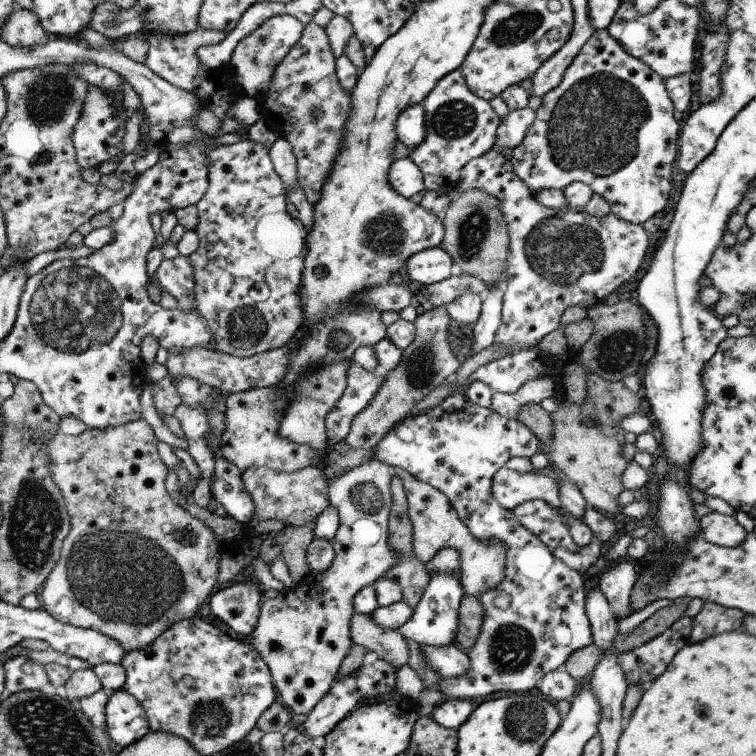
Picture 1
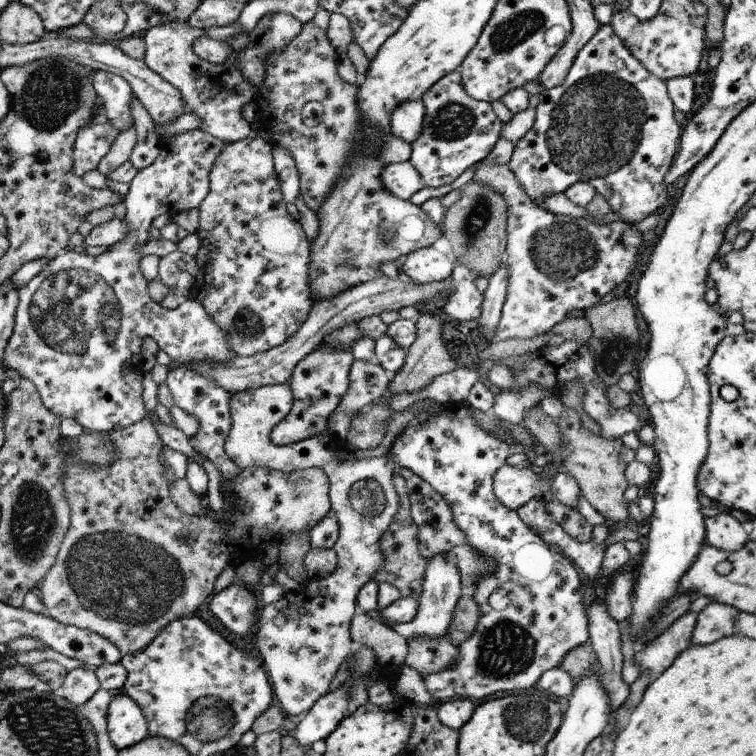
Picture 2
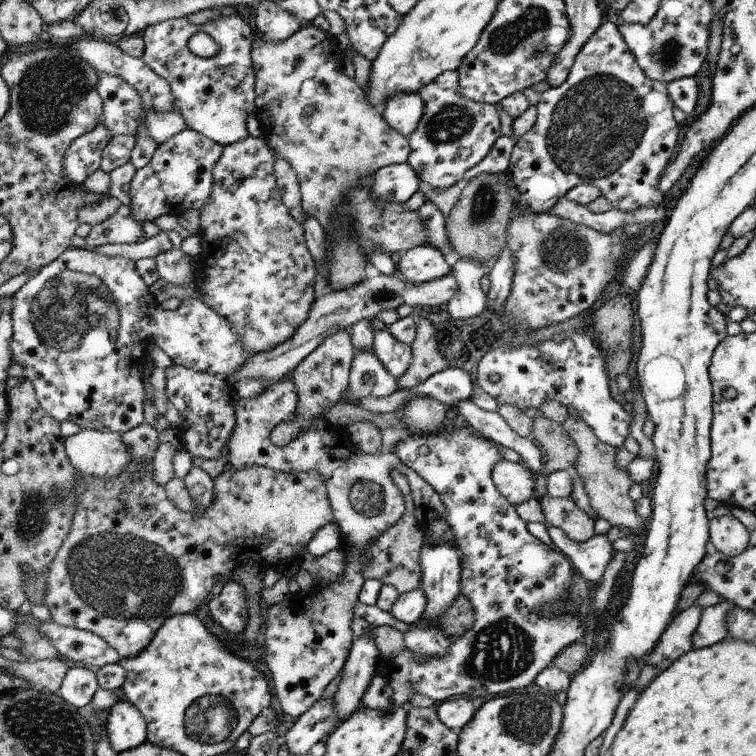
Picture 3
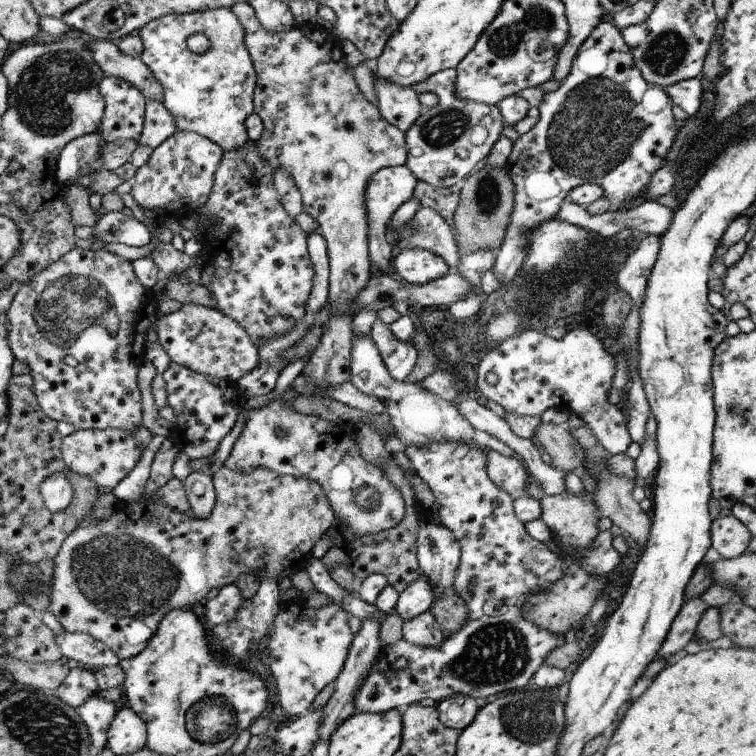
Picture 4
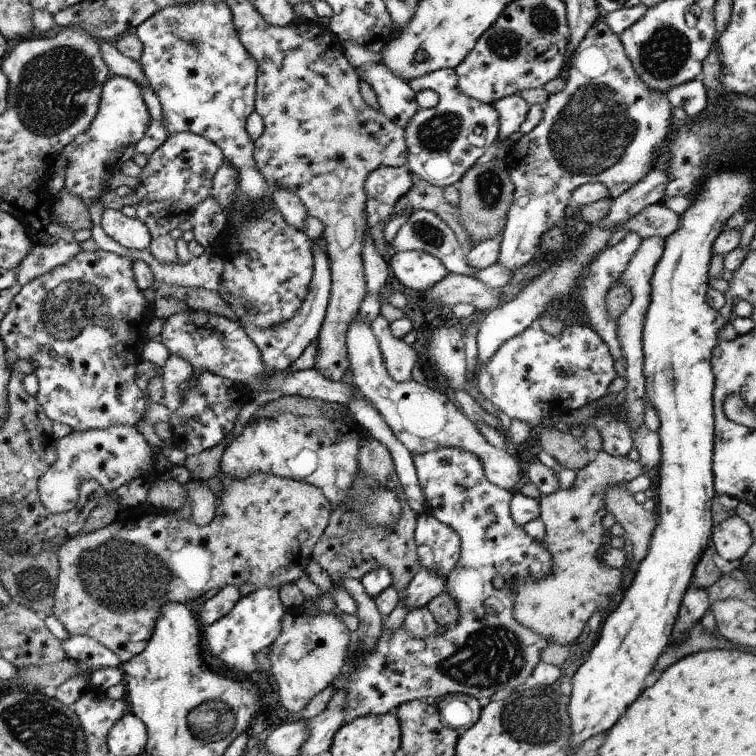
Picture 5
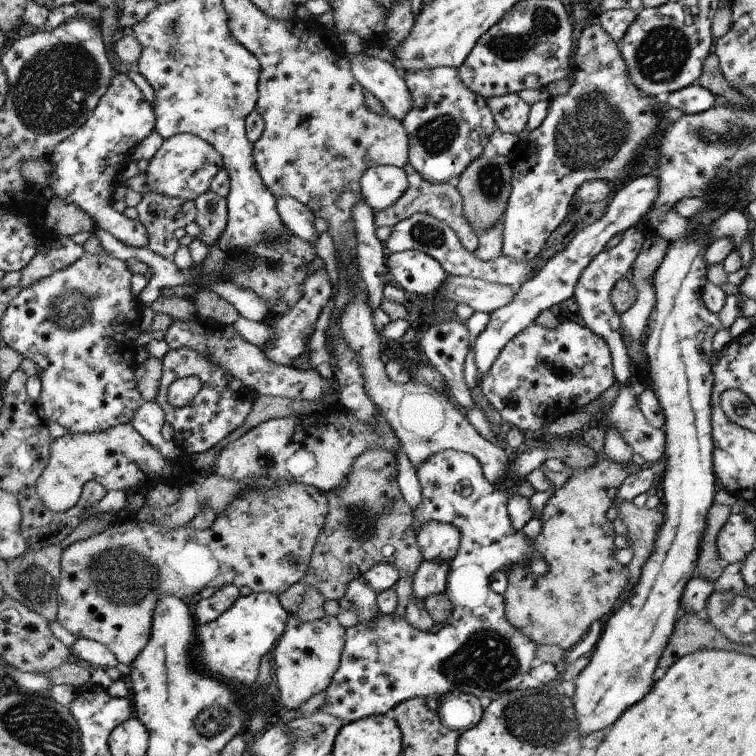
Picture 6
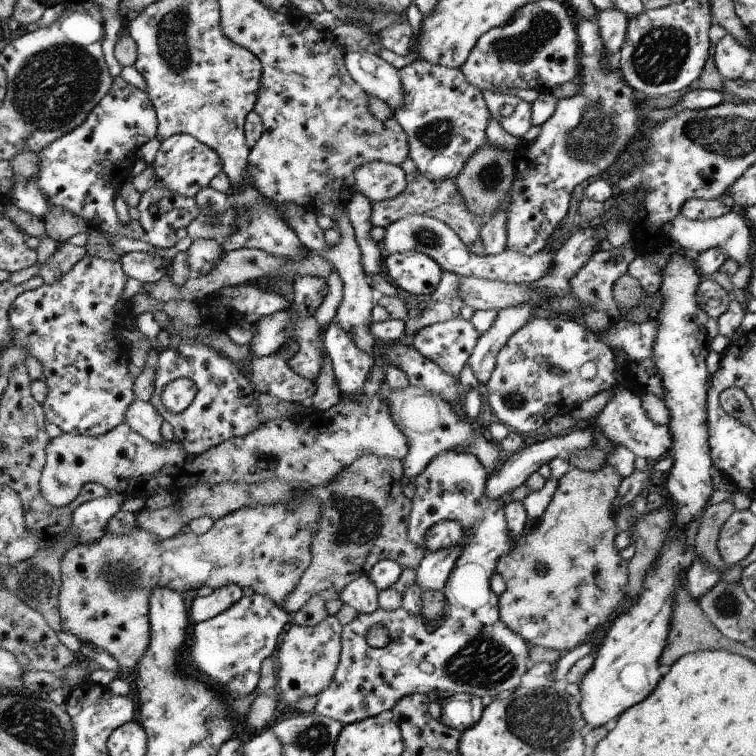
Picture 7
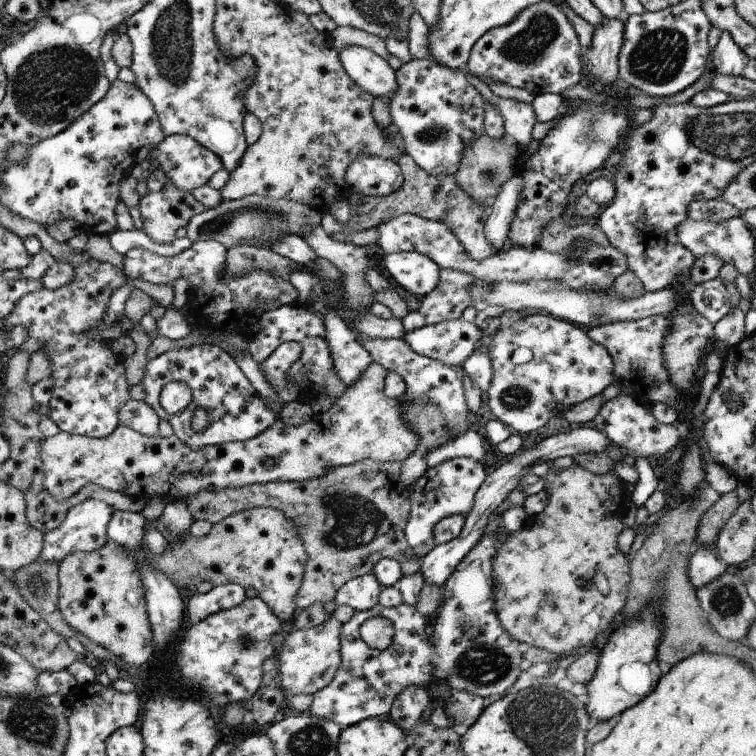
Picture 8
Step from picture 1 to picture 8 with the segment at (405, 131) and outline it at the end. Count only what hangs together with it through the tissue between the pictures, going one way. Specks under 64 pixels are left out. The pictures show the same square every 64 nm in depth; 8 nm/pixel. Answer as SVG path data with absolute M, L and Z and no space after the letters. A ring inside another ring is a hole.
M347 46L339 52L339 56L345 71L363 91L388 103L392 100L398 83L396 70L386 59L359 46Z

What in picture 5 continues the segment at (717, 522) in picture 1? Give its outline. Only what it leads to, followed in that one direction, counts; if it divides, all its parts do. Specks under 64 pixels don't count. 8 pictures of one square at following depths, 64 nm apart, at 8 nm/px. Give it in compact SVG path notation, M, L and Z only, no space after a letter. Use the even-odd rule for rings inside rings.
M737 515L728 516L720 524L713 526L711 532L714 551L730 563L740 562L753 542L750 526Z

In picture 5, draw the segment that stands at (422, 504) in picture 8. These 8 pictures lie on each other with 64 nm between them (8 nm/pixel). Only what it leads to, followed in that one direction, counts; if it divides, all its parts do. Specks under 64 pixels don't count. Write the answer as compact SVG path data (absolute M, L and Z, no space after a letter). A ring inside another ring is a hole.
M446 447L437 448L425 453L413 454L413 463L419 478L419 482L422 484L422 490L425 494L425 504L426 512L424 514L430 514L434 518L437 518L440 522L446 523L449 527L452 527L458 534L461 540L461 555L456 566L452 569L446 582L447 591L452 595L452 598L457 602L459 608L458 622L453 629L448 629L442 635L436 635L427 639L415 639L412 638L402 627L395 631L384 631L381 633L379 641L376 643L374 650L369 655L362 655L359 653L355 654L357 647L355 646L354 633L353 639L349 646L349 652L347 653L347 664L343 668L342 674L338 675L333 686L335 690L344 689L347 692L347 705L345 708L345 722L350 722L356 717L366 716L366 715L383 715L387 712L396 710L401 704L409 703L415 700L427 700L432 702L437 702L444 698L446 695L453 695L460 693L463 695L468 695L480 700L480 698L486 698L487 700L496 694L498 690L515 690L526 682L526 678L532 674L534 667L541 660L541 652L550 644L546 640L546 637L542 635L537 635L531 628L525 627L520 624L513 615L515 596L513 593L513 587L517 581L522 581L523 579L532 579L533 581L541 579L542 577L547 577L553 571L553 558L551 557L548 549L537 540L534 540L531 536L526 534L526 531L520 526L511 515L510 503L513 499L513 493L509 490L500 488L495 484L492 484L485 475L484 467L478 455L473 452L462 450L461 448ZM496 576L502 576L504 578L504 586L498 589L494 587L494 578Z

